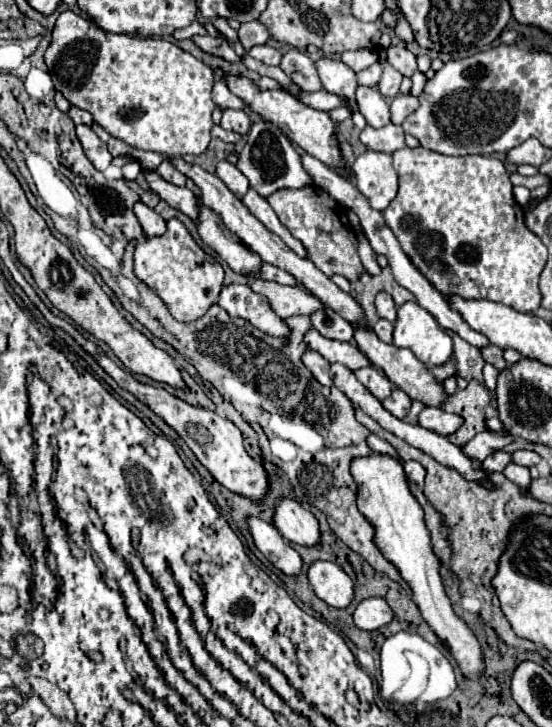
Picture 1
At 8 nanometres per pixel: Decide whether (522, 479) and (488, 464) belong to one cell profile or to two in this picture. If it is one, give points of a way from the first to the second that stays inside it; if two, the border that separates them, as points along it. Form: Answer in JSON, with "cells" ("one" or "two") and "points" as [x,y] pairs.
{"cells":"two","points":[[503,472],[503,469],[506,469],[507,465],[512,462]]}

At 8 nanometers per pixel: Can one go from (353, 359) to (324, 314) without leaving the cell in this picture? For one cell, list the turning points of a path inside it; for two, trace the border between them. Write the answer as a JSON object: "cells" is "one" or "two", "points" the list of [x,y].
{"cells":"two","points":[[312,328],[315,329],[315,331],[318,331],[321,335],[323,335],[323,337],[327,337],[327,339],[342,342],[350,342]]}

